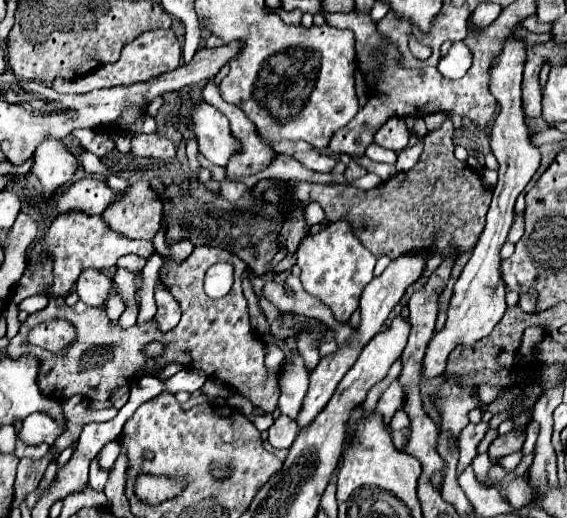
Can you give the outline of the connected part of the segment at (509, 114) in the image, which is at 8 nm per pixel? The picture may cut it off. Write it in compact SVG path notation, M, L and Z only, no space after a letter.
M509 38L503 46L503 52L497 56L493 68L491 68L491 92L501 104L501 112L495 118L493 130L491 130L491 150L499 162L499 182L493 188L493 200L486 215L486 225L477 246L473 248L473 254L469 262L465 264L457 284L455 292L449 304L449 316L443 330L435 332L429 340L425 358L421 362L421 374L423 378L437 378L445 372L445 362L451 350L459 344L471 346L485 338L495 324L501 320L503 312L507 310L505 304L505 282L501 276L501 258L499 250L503 242L507 240L509 228L514 220L515 198L525 190L529 180L539 168L541 152L531 144L531 136L525 124L525 114L521 108L521 74L525 66L525 42Z

